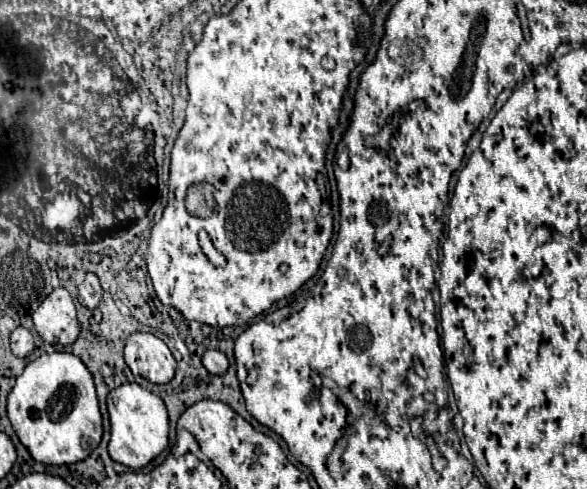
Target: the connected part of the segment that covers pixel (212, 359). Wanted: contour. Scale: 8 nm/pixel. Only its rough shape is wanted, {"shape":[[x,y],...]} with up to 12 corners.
{"shape":[[218,349],[202,355],[204,367],[212,375],[222,375],[228,369],[228,359]]}

